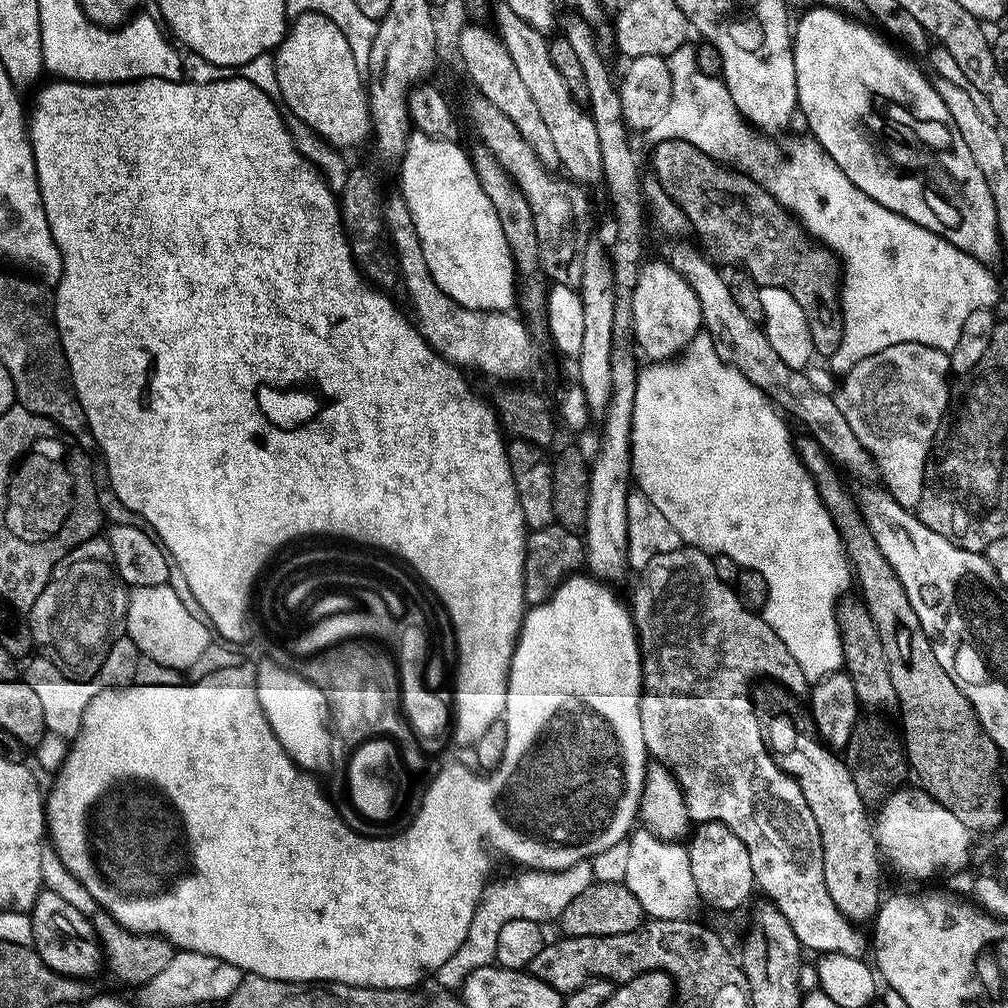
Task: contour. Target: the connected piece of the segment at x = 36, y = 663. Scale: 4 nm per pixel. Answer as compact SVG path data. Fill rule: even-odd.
M121 638L121 640L117 639L112 647L109 648L108 656L104 659L104 663L99 668L99 671L96 672L94 679L88 678L80 680L84 682L67 680L66 677L60 674L62 673L61 669L43 654L33 655L31 659L27 661L27 663L29 662L28 669L26 669L25 672L23 669L22 679L24 683L30 686L30 690L34 690L34 694L38 694L38 698L42 702L45 729L47 729L51 735L53 732L56 736L68 736L67 738L72 738L80 731L80 723L86 714L86 706L82 706L82 700L86 700L86 698L95 698L98 690L118 688L133 683L136 664L140 658L141 655L136 651L134 642L127 638ZM74 694L78 694L78 702L74 702L74 700L76 700ZM50 700L56 700L56 702L58 702L58 700L64 700L64 702L68 700L68 702L72 702L70 706L62 706L62 708L68 708L68 710L66 710L68 716L45 716L52 712Z

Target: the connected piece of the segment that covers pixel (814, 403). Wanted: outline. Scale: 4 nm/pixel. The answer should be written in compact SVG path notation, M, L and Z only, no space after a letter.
M688 244L678 245L672 252L670 267L688 280L689 286L694 290L700 303L703 331L711 338L718 358L725 362L730 361L732 367L739 370L750 382L754 382L754 386L758 386L758 390L762 390L771 403L783 409L789 417L792 415L794 419L801 420L808 427L805 429L816 437L816 441L841 469L849 468L856 476L875 473L876 463L862 446L862 442L854 438L854 430L850 430L850 422L842 418L842 410L838 410L835 399L829 393L827 396L818 385L812 384L811 378L804 376L808 374L801 369L791 368L786 366L786 362L782 362L778 350L770 346L763 327L757 321L755 324L740 309L731 286L724 281L724 276L720 273L723 271L709 260L703 251L693 248Z

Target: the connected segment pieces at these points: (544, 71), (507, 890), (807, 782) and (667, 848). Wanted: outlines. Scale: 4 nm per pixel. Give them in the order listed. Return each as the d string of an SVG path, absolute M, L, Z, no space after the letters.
M503 2L497 3L494 28L500 41L506 46L518 74L522 77L522 83L534 97L534 103L538 105L546 127L550 130L554 150L558 150L560 168L568 171L569 173L565 173L573 181L599 181L604 163L600 157L598 130L591 115L581 105L576 104L574 98L570 98L570 90L566 90L566 82L562 82L562 74L558 74L558 69L550 58L549 37L534 26L530 26L530 22L518 18L518 14L514 14L514 10L510 10L510 6L506 6Z
M585 862L571 867L563 876L553 878L553 876L528 875L520 877L520 881L515 884L491 888L485 897L484 905L475 911L475 917L470 922L470 930L462 946L458 946L456 953L440 968L438 979L444 987L441 989L459 989L465 978L474 970L495 961L500 925L515 920L532 921L540 917L547 917L551 922L557 921L556 912L560 912L560 909L566 910L566 906L570 906L570 902L574 902L574 898L578 898L578 894L582 894L582 890L586 890L593 883L595 883L593 866L590 862Z
M760 688L757 692L755 689L754 703L756 714L760 717L760 726L764 730L764 739L774 762L787 776L798 782L798 786L806 798L806 806L810 806L810 814L814 814L814 822L818 826L818 834L822 838L822 874L825 875L826 890L830 894L834 906L845 919L851 922L871 921L875 917L876 909L882 903L882 895L880 896L882 857L880 845L876 843L876 834L873 823L870 821L870 814L868 816L864 810L866 801L860 795L851 770L848 769L847 763L820 739L809 709L803 703L800 705L786 689Z
M647 828L635 829L628 842L629 857L623 883L638 898L645 915L655 920L691 919L698 897L687 847L677 841L663 840Z

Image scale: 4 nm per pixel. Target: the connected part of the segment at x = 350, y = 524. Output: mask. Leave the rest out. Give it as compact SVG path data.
M236 74L236 75L233 75L233 80L208 80L208 81L206 81L206 82L205 82L205 84L186 84L186 83L187 83L187 82L181 82L181 81L162 81L162 80L154 80L154 79L153 79L153 80L134 80L134 81L130 81L130 82L128 82L128 83L107 83L107 84L79 84L79 83L76 83L76 82L74 82L74 81L70 81L70 80L64 80L64 79L57 79L57 80L56 80L56 81L55 81L55 82L54 82L54 83L56 83L56 84L48 84L48 85L46 85L46 86L45 86L45 88L44 88L44 89L42 89L42 90L41 90L41 92L40 92L40 93L38 93L38 94L37 94L37 96L36 96L36 101L34 101L34 102L33 102L33 104L32 104L32 112L31 112L31 108L30 108L30 115L29 115L29 116L28 116L28 117L27 117L27 120L26 120L26 123L27 123L27 126L28 126L28 138L29 138L29 140L31 140L31 142L32 142L32 153L33 153L33 154L34 154L34 162L35 162L35 163L36 163L36 177L37 177L37 178L38 178L38 186L39 186L39 187L40 187L40 197L41 197L41 198L42 198L42 206L43 206L43 207L44 207L44 209L45 209L45 210L46 210L46 218L47 218L47 219L48 219L48 225L49 225L49 226L50 226L50 230L51 230L51 231L52 231L52 237L53 237L53 238L54 238L54 242L55 242L55 243L56 243L56 245L57 245L57 246L58 246L58 250L59 250L59 251L60 251L60 259L59 259L59 261L58 261L58 264L59 264L59 267L60 267L60 266L62 266L62 267L64 267L64 273L62 273L62 274L61 274L61 276L60 276L60 273L59 273L59 276L58 276L58 283L57 283L57 284L56 284L56 285L55 285L55 288L54 288L54 299L55 299L55 302L56 302L56 329L57 329L57 330L59 330L59 332L60 332L60 345L62 345L62 347L63 347L63 348L64 348L64 356L65 356L65 358L66 358L66 359L68 359L68 369L69 369L69 370L71 370L71 372L72 372L72 385L73 385L73 386L74 386L74 390L75 390L75 391L76 391L76 397L77 397L77 398L78 398L78 402L79 402L79 403L80 403L80 405L81 405L81 406L82 406L82 410L83 410L83 411L84 411L84 413L85 413L85 414L86 414L86 418L87 418L87 419L88 419L88 430L89 430L89 432L91 432L91 433L92 433L92 437L93 437L93 438L94 438L94 439L95 439L95 440L96 440L96 446L97 446L97 449L98 449L98 452L99 452L99 455L101 455L101 456L103 456L103 457L104 457L104 464L105 464L105 465L106 465L106 467L107 467L107 468L108 468L108 477L109 477L109 478L110 478L110 482L111 482L111 483L112 483L112 489L113 489L113 490L114 490L114 494L118 494L118 498L119 498L119 499L120 499L120 500L121 500L121 501L122 501L122 503L123 503L123 504L125 504L125 506L126 506L126 507L128 507L128 508L129 508L129 509L130 509L130 510L134 510L134 511L135 511L135 512L136 512L136 513L138 513L138 515L139 515L139 516L140 516L140 518L141 518L141 521L143 521L143 523L144 523L144 524L145 524L145 525L147 525L147 527L148 527L148 528L149 528L149 529L151 529L151 531L152 531L152 532L153 532L153 533L154 533L154 536L155 536L155 539L156 539L156 540L157 540L157 541L159 541L159 543L160 543L160 544L161 544L161 545L162 545L162 547L163 547L163 549L164 549L164 551L165 551L165 553L167 553L167 555L168 555L168 556L169 556L169 557L170 557L170 560L171 560L171 563L172 563L172 564L173 564L173 565L175 565L175 567L176 567L176 564L177 564L177 566L178 566L178 567L180 567L180 576L181 576L181 578L182 578L182 579L184 579L184 584L185 584L185 586L186 586L186 587L188 587L188 592L189 592L189 593L188 593L188 592L187 592L187 595L188 595L188 596L189 596L189 597L191 597L191 596L190 596L190 595L192 595L192 596L193 596L193 598L194 598L194 599L196 599L196 604L197 604L197 605L196 605L196 604L195 604L195 607L196 607L196 608L197 608L197 609L199 609L199 611L200 611L200 612L201 612L201 613L203 613L203 615L204 615L204 616L205 616L205 617L206 617L206 620L207 620L207 623L208 623L208 624L209 624L209 625L211 625L211 627L212 627L212 628L213 628L213 629L215 629L215 631L216 631L216 628L217 628L217 630L218 630L218 631L220 631L220 632L224 632L224 631L228 631L228 639L226 639L226 640L227 640L227 643L228 643L228 644L229 644L229 645L232 645L232 646L240 646L240 645L243 645L243 644L244 644L244 643L245 643L245 641L244 641L244 596L248 596L248 580L252 580L252 572L256 572L256 564L260 564L260 560L264 560L264 556L268 556L268 548L272 548L272 544L280 544L280 540L288 540L288 536L296 536L296 532L345 532L345 533L346 533L346 534L355 534L355 536L360 536L360 537L362 537L362 538L366 538L366 539L367 539L367 540L376 540L376 544L389 544L389 546L390 546L390 547L392 547L392 548L396 548L396 552L404 552L404 556L408 556L408 560L412 560L412 564L416 564L416 568L420 568L420 572L424 572L424 576L428 576L428 580L432 580L432 585L433 585L433 586L434 586L434 587L436 587L436 592L440 592L440 596L444 596L444 600L448 600L448 608L452 608L452 616L456 616L456 628L460 628L460 648L464 648L464 668L460 668L460 736L459 736L459 737L458 737L458 738L457 738L457 739L456 739L456 740L455 740L455 743L456 743L456 744L457 744L457 745L475 745L475 742L476 742L476 740L478 740L478 739L479 739L479 738L481 738L481 737L482 737L482 734L483 734L483 732L484 732L484 731L486 731L486 730L487 730L487 727L488 727L488 726L490 726L490 724L491 724L491 723L494 723L494 722L496 722L496 721L499 721L499 720L500 720L500 719L501 719L501 717L503 717L503 714L504 714L504 707L505 707L505 706L506 706L506 694L507 694L507 693L508 693L508 668L509 668L509 666L510 666L510 665L512 665L512 655L513 655L513 654L514 654L514 650L515 650L515 649L516 649L516 639L518 639L518 637L519 637L519 636L520 636L520 627L521 627L521 626L522 626L522 622L523 622L523 621L524 621L524 613L525 613L525 611L526 611L526 601L525 601L525 599L524 599L524 546L525 546L525 543L526 543L526 525L525 525L525 522L524 522L524 515L523 515L523 514L522 514L522 506L521 506L521 505L520 505L520 503L519 503L519 502L518 502L518 490L516 490L516 489L515 489L515 482L514 482L514 474L512 474L512 473L511 473L511 464L510 464L510 462L509 462L509 461L508 461L508 450L509 450L509 445L508 445L508 444L507 444L507 443L505 443L505 444L504 444L504 438L506 438L506 436L505 436L505 433L504 433L504 432L503 432L503 431L502 431L502 425L501 425L501 421L500 421L500 420L499 420L499 419L498 419L498 416L497 416L497 413L496 413L496 412L494 412L494 413L492 413L492 408L491 408L491 406L490 406L490 405L488 405L488 404L487 404L487 402L486 402L486 401L484 401L484 400L483 400L483 398L482 398L482 397L480 397L480 396L475 396L475 394L474 394L474 393L472 393L472 388L471 388L471 386L470 386L470 385L468 385L468 380L467 380L467 378L468 378L468 379L469 379L469 377L468 377L468 376L467 376L467 375L465 375L465 373L464 373L464 372L463 372L463 371L461 371L461 369L459 369L459 368L457 368L457 367L456 367L456 365L454 365L454 364L450 364L450 363L448 363L448 361L447 361L447 360L445 360L445 359L444 359L444 357L443 357L443 356L439 356L439 355L438 355L438 353L436 353L436 352L435 352L435 350L433 350L433 349L432 349L432 348L431 348L431 346L429 346L429 345L428 345L428 343L426 343L426 342L425 342L425 341L424 341L424 335L422 335L422 333L420 333L420 330L419 330L419 328L417 328L417 327L416 327L416 325L415 325L415 323L413 323L413 321L412 321L412 320L411 320L411 319L409 319L409 317L408 317L408 316L407 316L407 315L405 315L405 316L406 316L406 317L404 317L404 316L403 316L403 314L402 314L402 313L400 313L400 312L399 312L399 310L398 310L398 309L396 309L396 304L395 304L395 302L394 302L394 301L392 301L392 300L391 300L391 298L390 298L390 297L388 297L388 296L383 296L383 294L382 294L382 293L380 293L380 292L383 292L383 291L381 291L381 289L380 289L380 288L379 288L379 287L376 287L376 286L373 286L373 285L372 285L372 284L371 284L371 283L369 283L369 281L368 281L368 280L367 280L367 279L365 279L365 277L364 277L364 276L363 276L363 275L362 275L362 273L361 273L361 271L360 271L360 269L359 269L359 268L357 268L357 267L356 267L356 259L355 259L355 258L353 258L353 256L352 256L352 247L351 247L351 246L350 246L350 245L348 245L348 236L347 236L347 234L345 234L345 232L344 232L344 224L343 224L343 223L342 223L342 222L341 222L341 220L340 220L340 201L339 201L339 199L338 199L338 196L337 196L337 193L335 193L335 192L332 192L332 191L331 191L331 189L330 189L330 188L329 188L329 183L328 183L328 182L327 182L327 181L326 181L326 179L325 179L325 177L324 177L324 176L323 176L323 175L321 175L321 173L320 173L320 172L319 172L319 171L318 171L318 168L317 168L317 167L316 167L316 166L315 166L315 165L313 165L313 164L312 164L312 163L311 163L311 162L310 162L310 161L308 161L308 160L305 160L305 159L304 159L304 155L302 155L302 153L301 153L301 152L300 152L300 151L299 151L299 149L298 149L298 148L297 148L297 146L296 146L296 141L295 141L295 140L294 140L294 139L293 139L293 133L292 133L292 132L291 132L291 131L290 131L290 128L289 128L289 126L288 126L288 128L287 128L287 126L286 126L286 125L284 125L284 120L283 120L283 118L282 118L282 117L280 117L280 112L279 112L279 110L278 110L278 109L276 109L276 104L277 104L277 101L276 101L276 100L275 100L275 99L273 99L273 97L270 97L270 96L267 96L267 95L266 95L266 93L263 93L263 92L262 92L262 90L260 90L260 89L259 89L259 88L258 88L258 86L254 86L254 82L252 82L252 81L246 81L246 80L244 80L244 79L243 79L243 78L242 78L242 77L240 77L240 76L239 76L239 75L238 75L238 74Z

